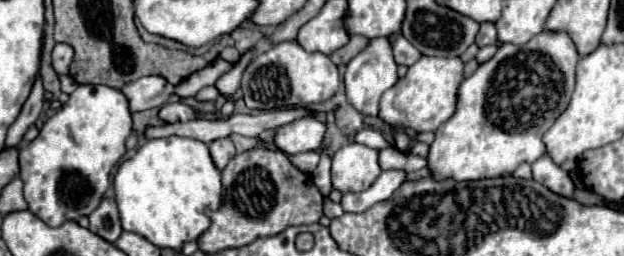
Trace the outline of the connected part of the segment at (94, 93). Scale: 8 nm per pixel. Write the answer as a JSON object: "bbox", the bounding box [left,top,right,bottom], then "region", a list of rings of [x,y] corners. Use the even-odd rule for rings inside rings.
{"bbox":[19,85,131,227],"region":[[[77,85],[69,101],[45,121],[39,135],[27,147],[19,149],[21,179],[25,183],[25,201],[29,203],[29,211],[51,227],[59,227],[65,221],[77,221],[79,217],[89,217],[109,189],[111,171],[127,151],[125,141],[131,135],[131,129],[129,105],[119,89],[111,89],[107,85]]]}

